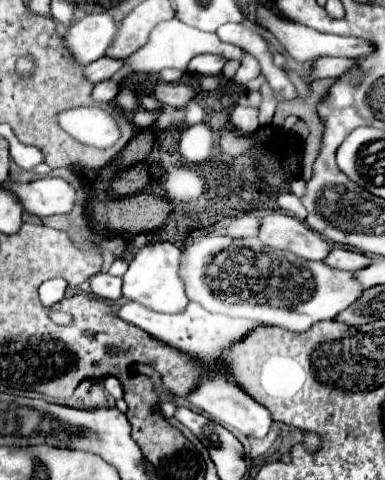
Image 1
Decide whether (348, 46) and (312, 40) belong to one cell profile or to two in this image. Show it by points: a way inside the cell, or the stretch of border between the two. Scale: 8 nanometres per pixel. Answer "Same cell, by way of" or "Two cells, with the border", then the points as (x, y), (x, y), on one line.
Same cell, by way of (330, 42)

